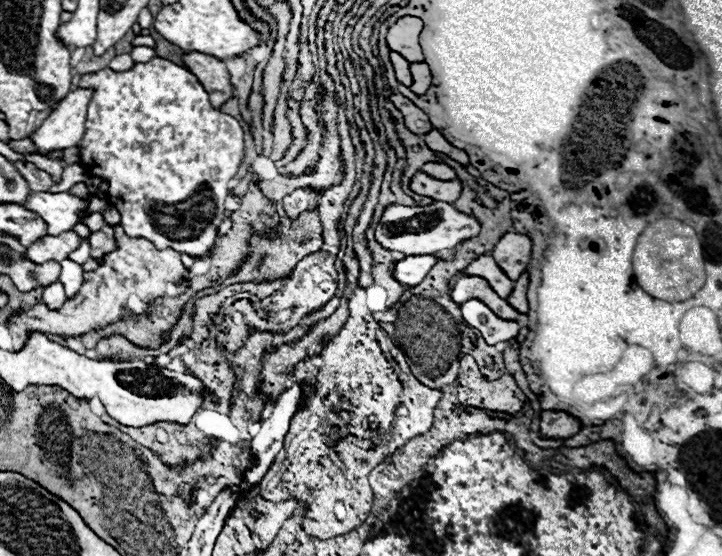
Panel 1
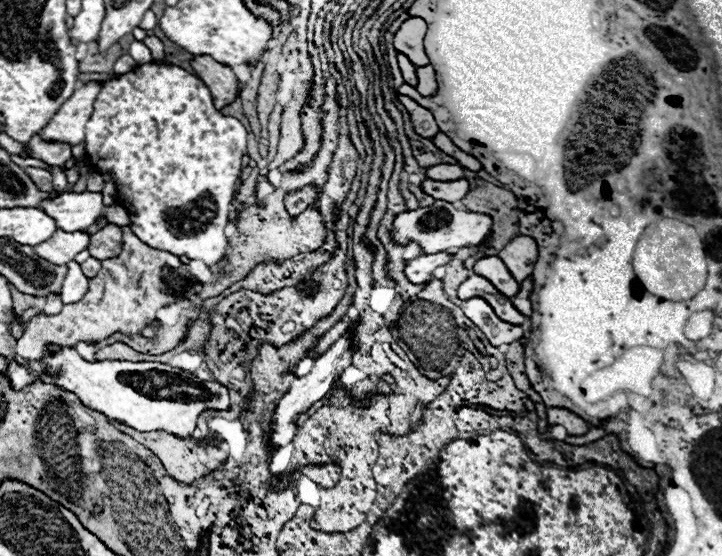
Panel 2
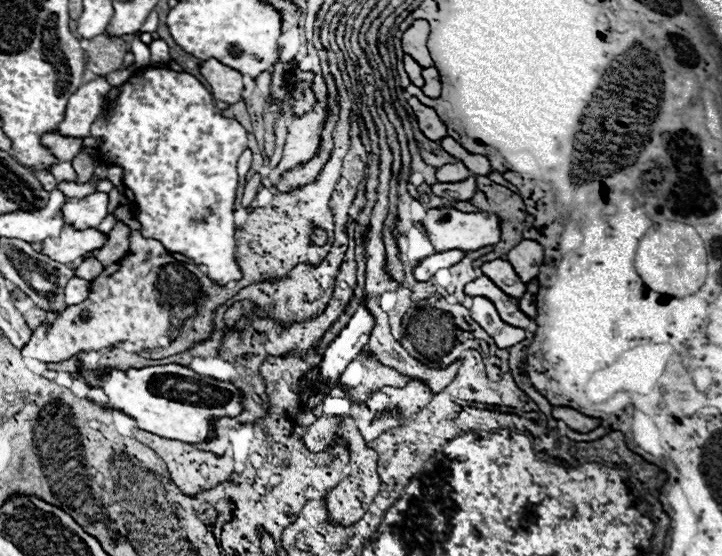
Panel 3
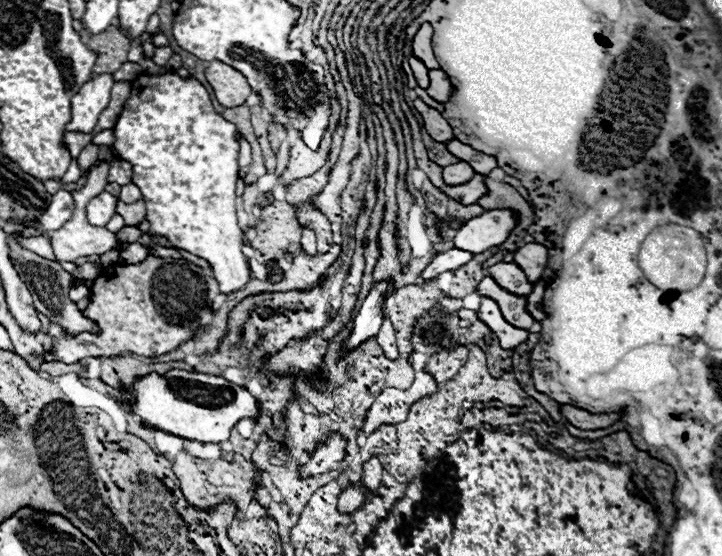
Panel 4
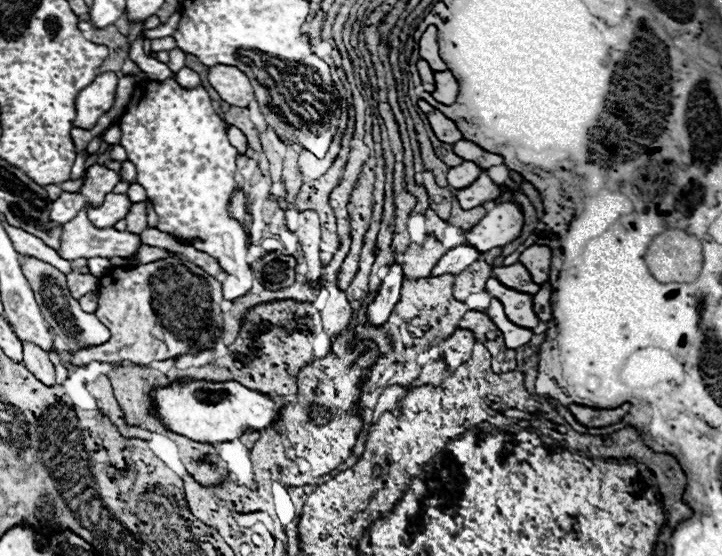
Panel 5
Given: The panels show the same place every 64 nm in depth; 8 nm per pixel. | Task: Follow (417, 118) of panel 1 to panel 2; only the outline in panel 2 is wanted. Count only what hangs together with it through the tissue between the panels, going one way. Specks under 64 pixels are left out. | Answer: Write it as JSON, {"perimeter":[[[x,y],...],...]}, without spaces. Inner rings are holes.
{"perimeter":[[[398,94],[396,98],[398,98],[398,102],[408,110],[410,122],[412,122],[416,134],[420,134],[420,136],[424,136],[424,138],[432,138],[432,136],[436,136],[436,132],[440,132],[438,126],[436,126],[436,120],[434,120],[434,116],[432,116],[432,112],[428,112],[426,108],[422,108],[420,104],[416,104],[416,102],[414,102],[412,98],[408,98],[408,96]]]}

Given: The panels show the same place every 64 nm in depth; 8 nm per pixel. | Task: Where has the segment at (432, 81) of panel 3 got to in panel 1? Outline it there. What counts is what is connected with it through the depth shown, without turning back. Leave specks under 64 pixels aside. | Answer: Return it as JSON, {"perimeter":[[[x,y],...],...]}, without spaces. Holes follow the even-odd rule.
{"perimeter":[[[412,62],[410,64],[410,74],[412,74],[412,86],[410,86],[410,90],[414,94],[424,94],[430,88],[430,84],[432,84],[432,74],[430,74],[428,64],[424,64],[424,62]]]}

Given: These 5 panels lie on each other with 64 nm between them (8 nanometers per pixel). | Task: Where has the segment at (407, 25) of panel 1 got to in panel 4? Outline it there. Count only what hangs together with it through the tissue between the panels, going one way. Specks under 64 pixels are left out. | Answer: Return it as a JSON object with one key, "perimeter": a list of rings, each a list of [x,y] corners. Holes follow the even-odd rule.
{"perimeter":[[[424,22],[418,28],[418,32],[414,34],[414,38],[412,38],[412,54],[418,60],[422,60],[426,64],[426,68],[440,68],[438,62],[436,62],[436,58],[434,58],[430,38],[432,38],[432,26],[428,22]]]}

